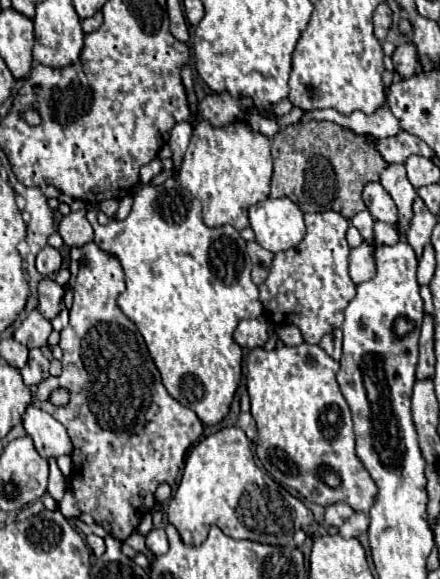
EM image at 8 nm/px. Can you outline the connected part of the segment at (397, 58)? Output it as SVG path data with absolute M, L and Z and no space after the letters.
M403 41L397 45L393 53L393 63L395 69L407 79L419 69L419 59L417 59L417 47L413 47L413 41Z

